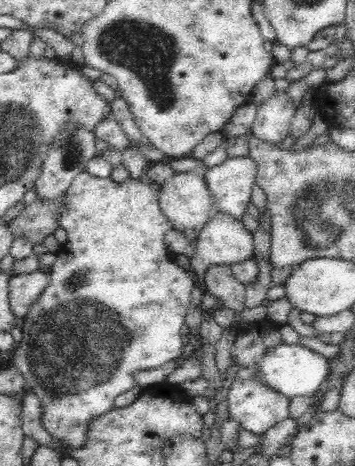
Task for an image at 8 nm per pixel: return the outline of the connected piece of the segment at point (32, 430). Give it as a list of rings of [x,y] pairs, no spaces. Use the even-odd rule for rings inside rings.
[[[27,390],[22,401],[22,428],[25,436],[35,438],[37,445],[58,449],[58,443],[41,425],[42,410],[39,399],[32,390]]]

